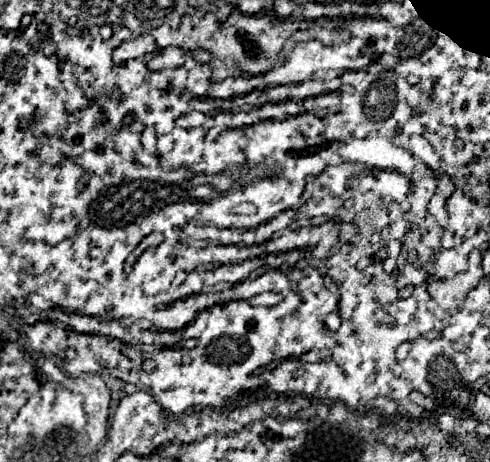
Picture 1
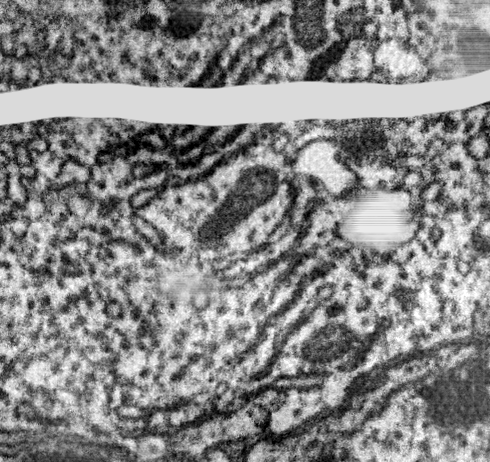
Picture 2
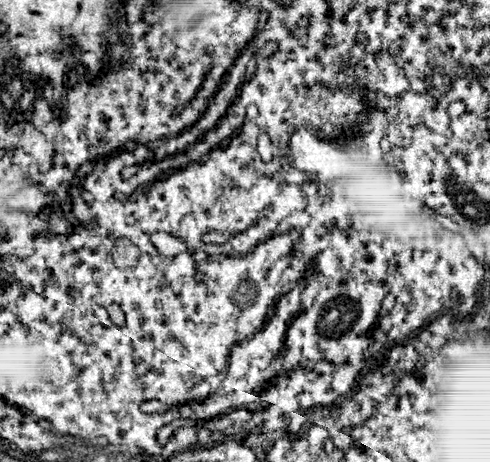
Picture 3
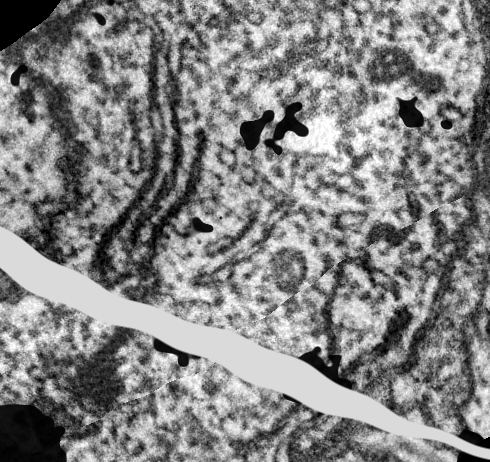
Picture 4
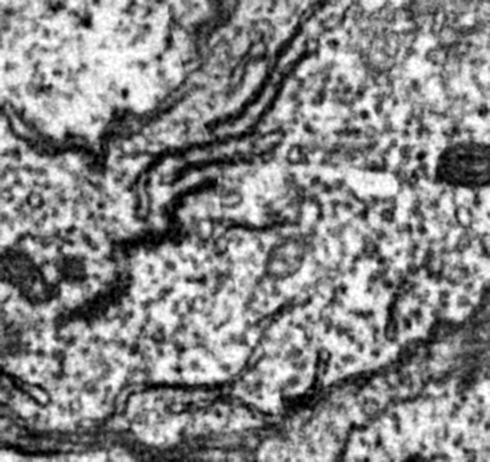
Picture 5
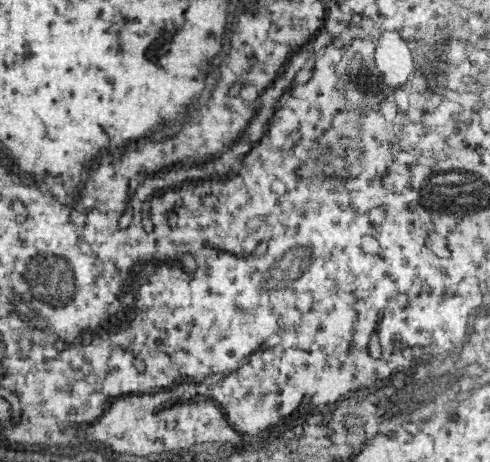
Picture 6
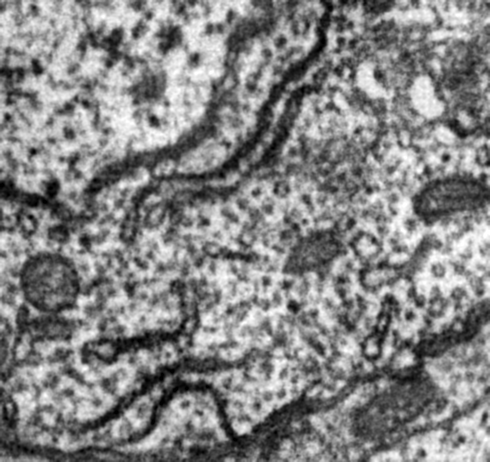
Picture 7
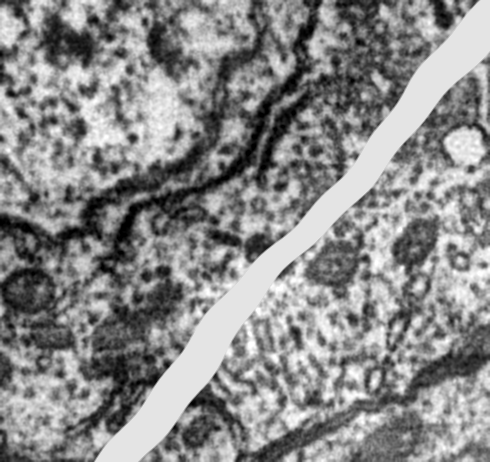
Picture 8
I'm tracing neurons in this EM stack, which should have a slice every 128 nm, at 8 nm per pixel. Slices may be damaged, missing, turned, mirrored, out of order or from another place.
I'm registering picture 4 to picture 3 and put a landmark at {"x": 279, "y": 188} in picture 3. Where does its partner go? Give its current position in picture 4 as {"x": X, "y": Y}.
{"x": 252, "y": 175}

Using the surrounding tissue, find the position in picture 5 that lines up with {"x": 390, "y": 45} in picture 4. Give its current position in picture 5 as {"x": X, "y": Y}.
{"x": 484, "y": 155}

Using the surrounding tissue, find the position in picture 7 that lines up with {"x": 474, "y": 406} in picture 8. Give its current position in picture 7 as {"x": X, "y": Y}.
{"x": 473, "y": 378}

